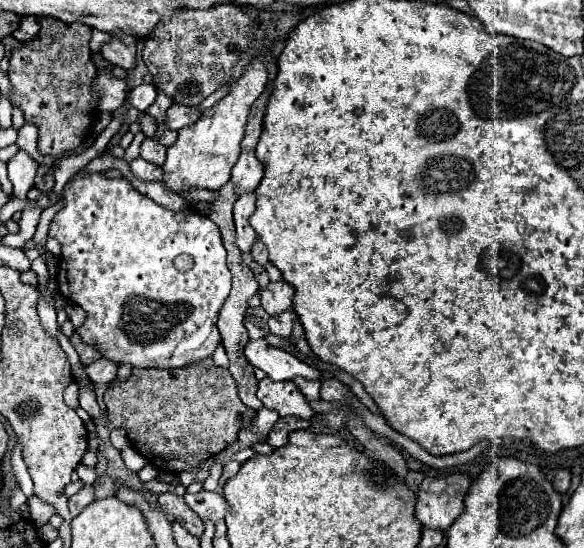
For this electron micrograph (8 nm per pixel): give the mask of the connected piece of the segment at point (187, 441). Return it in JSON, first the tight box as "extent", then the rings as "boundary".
{"extent":[105,357,257,475],"boundary":[[[211,357],[181,369],[133,369],[133,373],[125,381],[115,383],[105,391],[105,407],[105,427],[111,431],[117,427],[125,427],[133,449],[139,451],[155,469],[173,475],[197,469],[203,461],[215,457],[219,451],[237,441],[237,433],[251,427],[257,415],[239,399],[235,379],[231,377],[229,369],[217,367]]]}

